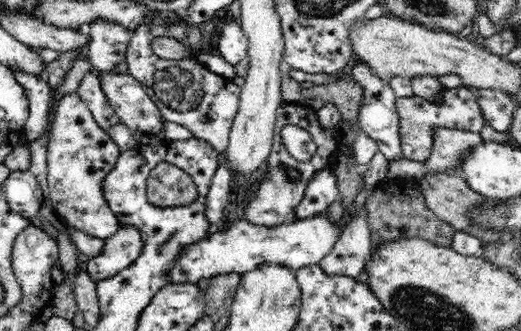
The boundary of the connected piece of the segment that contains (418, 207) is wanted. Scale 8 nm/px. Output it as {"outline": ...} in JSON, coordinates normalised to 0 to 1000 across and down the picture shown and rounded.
{"outline":[[[741,535],[727,559],[716,565],[716,583],[704,595],[699,631],[702,634],[701,665],[712,698],[712,776],[727,746],[739,746],[743,734],[783,719],[816,722],[833,731],[839,743],[862,749],[875,704],[866,680],[835,656],[820,628],[810,568],[798,538],[777,535],[750,550]]]}

